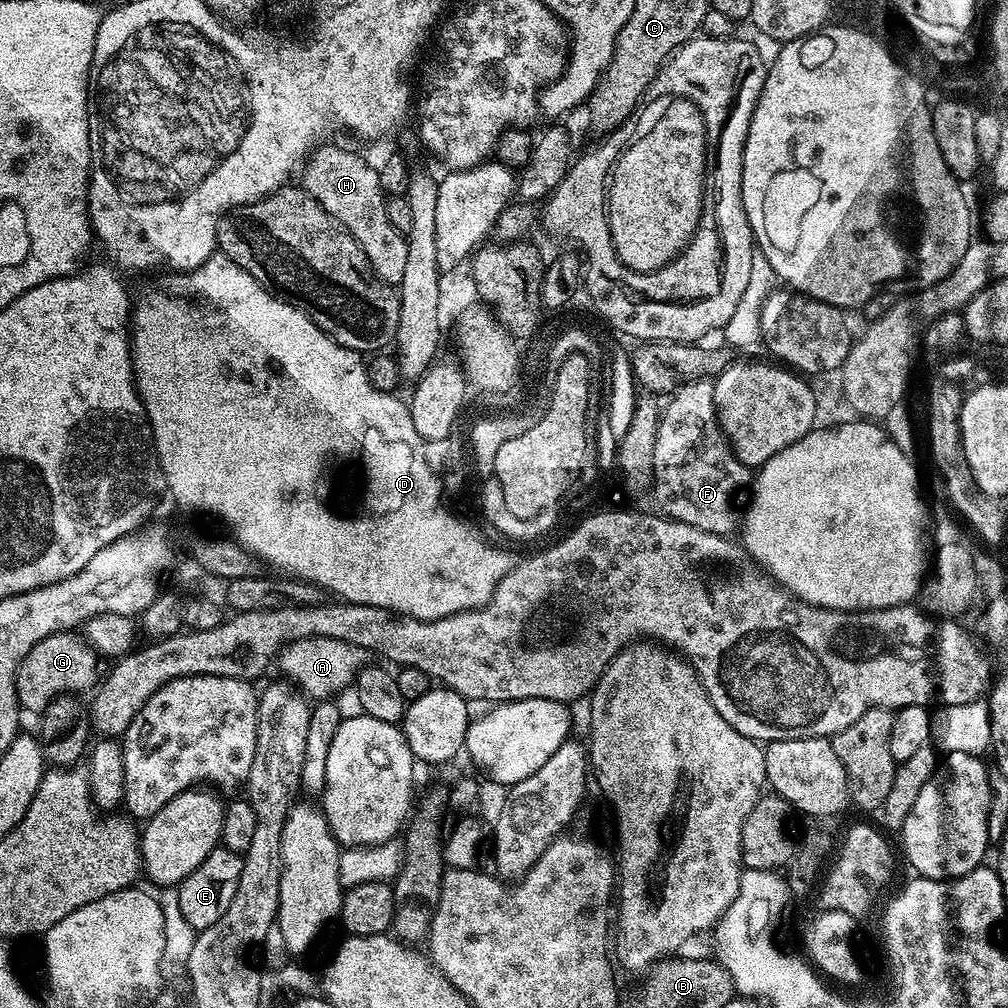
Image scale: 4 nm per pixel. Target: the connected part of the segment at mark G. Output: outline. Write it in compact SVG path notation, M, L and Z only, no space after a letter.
M68 630L50 634L42 638L42 642L38 642L38 646L34 646L26 658L22 658L16 675L16 693L25 713L41 714L56 696L64 693L80 694L83 688L91 689L97 683L97 653L79 635L72 635L76 634Z

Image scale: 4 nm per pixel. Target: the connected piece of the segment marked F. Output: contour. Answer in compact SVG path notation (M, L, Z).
M711 379L690 380L681 384L667 397L660 413L658 438L654 441L654 462L652 463L652 486L650 496L656 499L655 511L669 520L706 530L710 534L731 537L738 528L738 512L732 505L732 499L739 488L753 483L753 469L747 468L733 452L728 437L720 428L714 406L714 383Z

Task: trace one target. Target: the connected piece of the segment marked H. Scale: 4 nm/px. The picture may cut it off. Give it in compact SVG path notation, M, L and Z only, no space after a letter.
M332 144L323 148L321 147L315 153L316 164L307 165L309 168L302 181L303 187L310 194L310 198L314 198L318 206L322 206L322 210L326 210L326 214L330 214L330 218L339 222L352 235L354 242L358 242L358 246L364 251L368 261L372 263L376 277L387 284L400 285L406 270L408 237L397 230L394 222L390 222L390 218L386 218L386 193L380 181L379 167L375 163L372 165L370 161L363 160L358 153L351 152L348 148L335 148Z

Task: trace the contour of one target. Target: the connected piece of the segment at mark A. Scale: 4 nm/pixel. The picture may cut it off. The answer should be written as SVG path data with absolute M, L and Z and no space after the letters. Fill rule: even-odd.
M311 636L284 645L278 657L278 668L280 664L281 670L289 676L288 680L305 697L319 702L339 694L345 687L351 685L361 668L365 667L364 659L366 659L366 653L363 648L347 644L338 638Z

